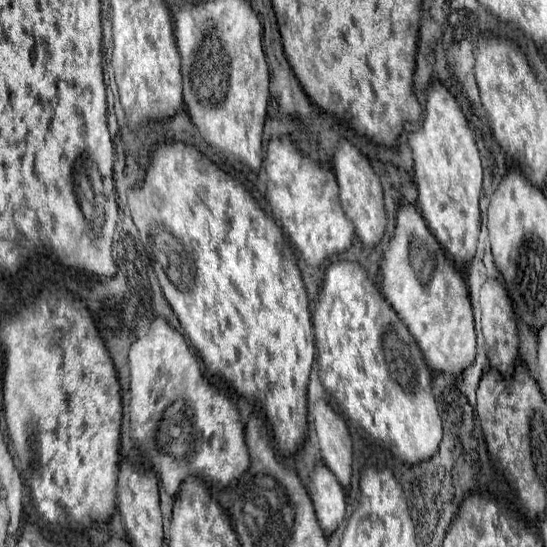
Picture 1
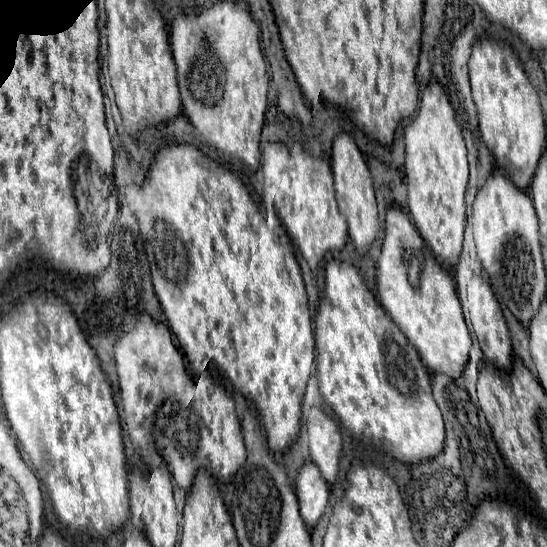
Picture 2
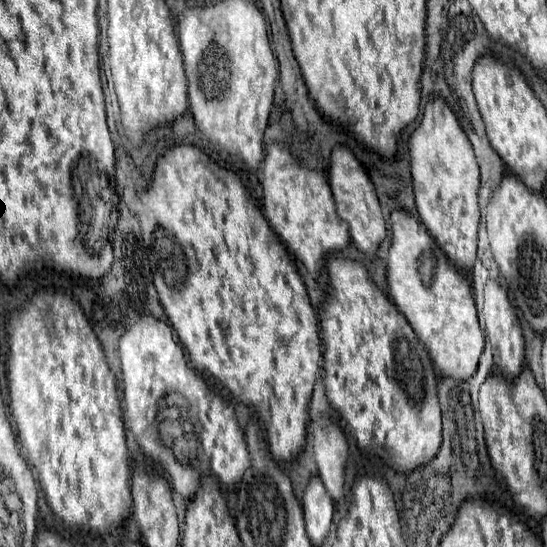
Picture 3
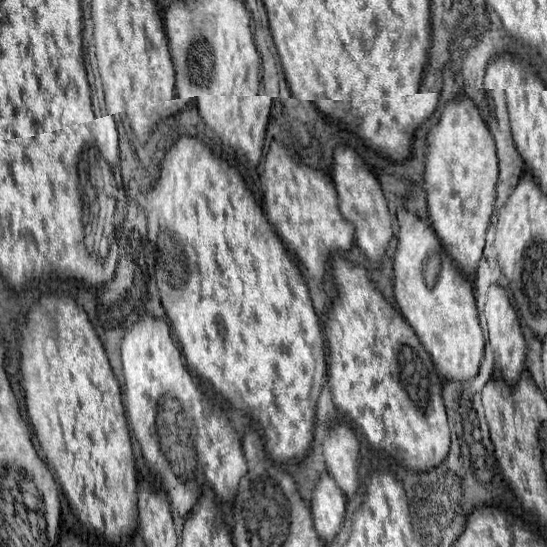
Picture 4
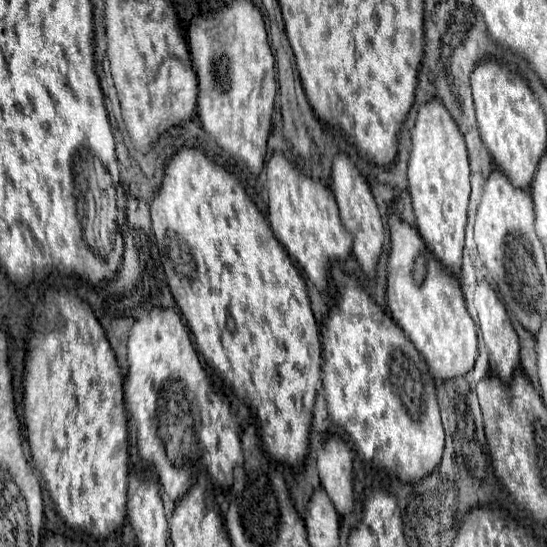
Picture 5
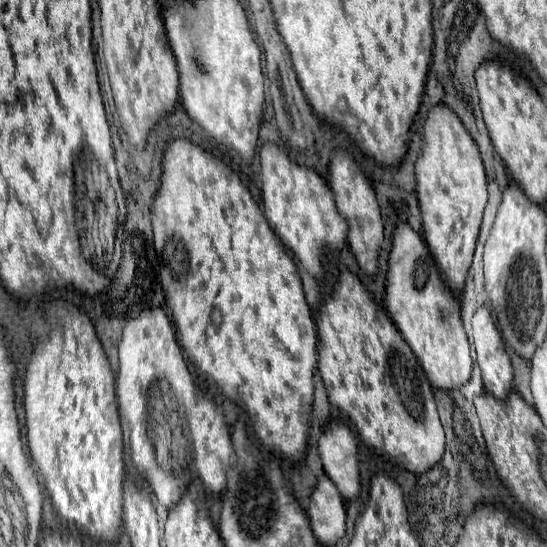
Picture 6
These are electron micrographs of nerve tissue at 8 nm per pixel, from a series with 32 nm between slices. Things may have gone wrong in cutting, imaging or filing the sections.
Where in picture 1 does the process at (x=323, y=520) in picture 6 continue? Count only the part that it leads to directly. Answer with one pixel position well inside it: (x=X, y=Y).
(x=330, y=497)

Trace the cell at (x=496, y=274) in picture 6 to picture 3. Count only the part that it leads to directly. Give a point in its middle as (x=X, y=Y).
(x=520, y=227)

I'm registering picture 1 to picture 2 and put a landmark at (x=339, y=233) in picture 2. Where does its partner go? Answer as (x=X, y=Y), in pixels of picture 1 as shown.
(x=345, y=234)

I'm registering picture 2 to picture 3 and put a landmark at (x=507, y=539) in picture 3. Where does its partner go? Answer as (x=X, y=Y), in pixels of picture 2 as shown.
(x=526, y=543)

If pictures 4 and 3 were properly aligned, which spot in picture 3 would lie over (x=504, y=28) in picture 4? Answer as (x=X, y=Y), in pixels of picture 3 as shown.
(x=486, y=32)

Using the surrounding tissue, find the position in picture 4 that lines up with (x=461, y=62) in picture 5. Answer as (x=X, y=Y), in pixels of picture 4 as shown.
(x=473, y=62)

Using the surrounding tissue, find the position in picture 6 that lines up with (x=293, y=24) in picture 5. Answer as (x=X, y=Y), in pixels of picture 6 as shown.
(x=289, y=22)

